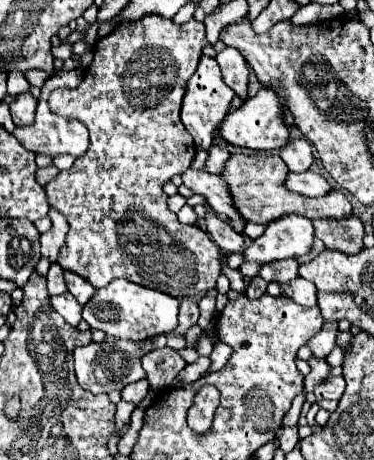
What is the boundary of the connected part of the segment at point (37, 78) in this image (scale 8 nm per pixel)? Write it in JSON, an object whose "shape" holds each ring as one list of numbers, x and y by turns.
{"shape":[[30,70,26,74,26,78,29,81,29,83,33,86,36,86,38,88,42,88,44,83,50,78,51,76,47,74,46,72,40,71,40,70]]}

